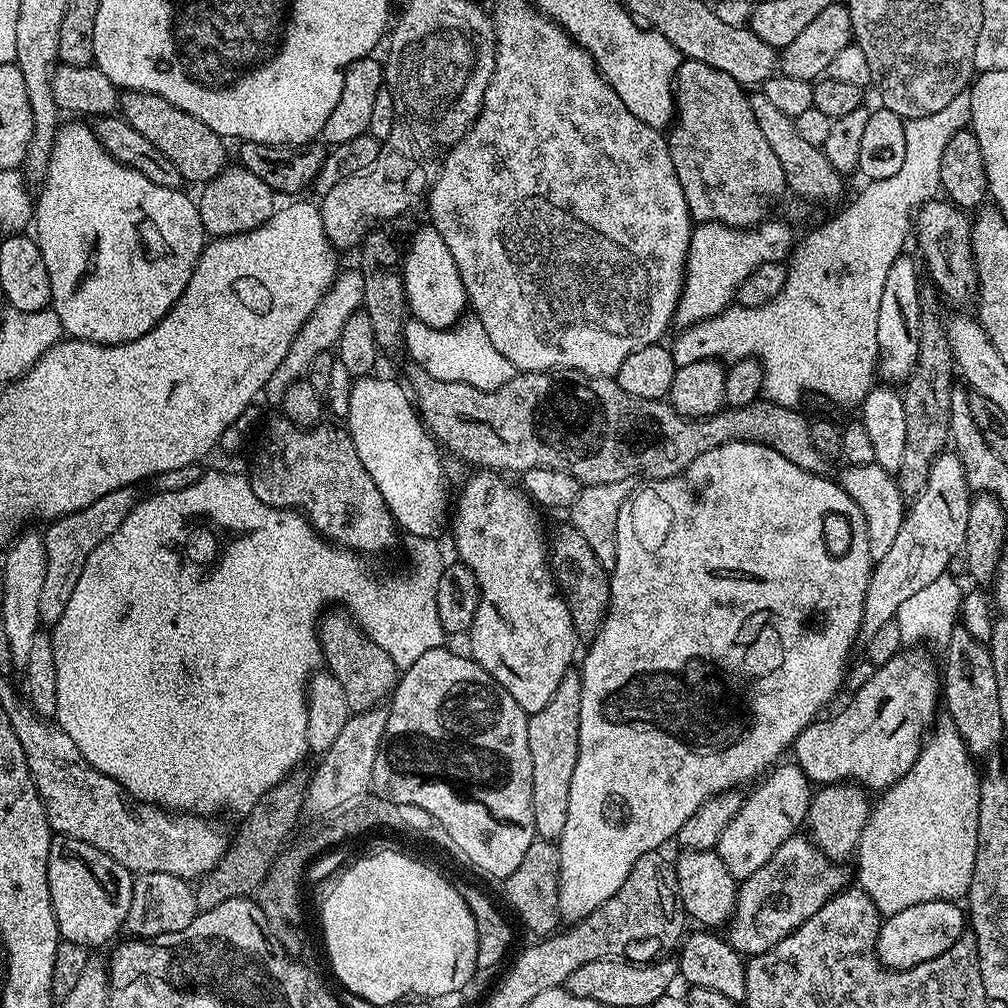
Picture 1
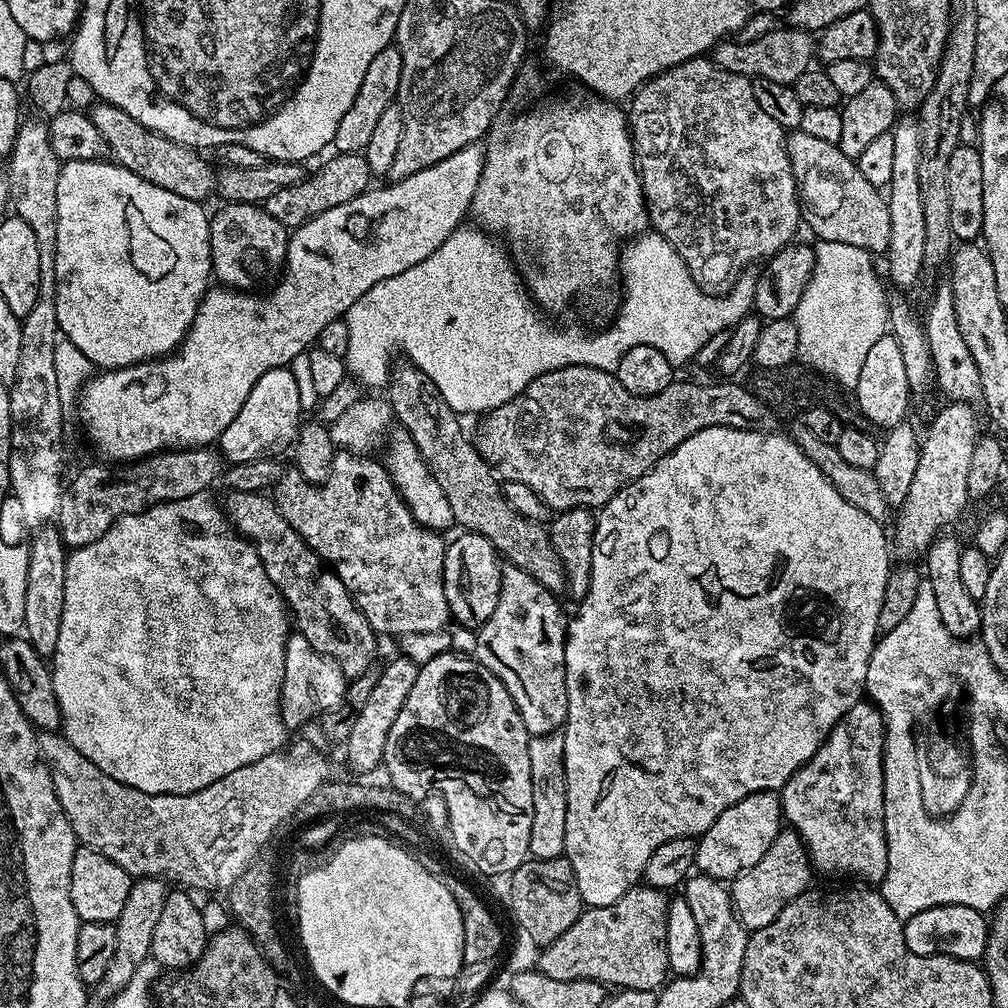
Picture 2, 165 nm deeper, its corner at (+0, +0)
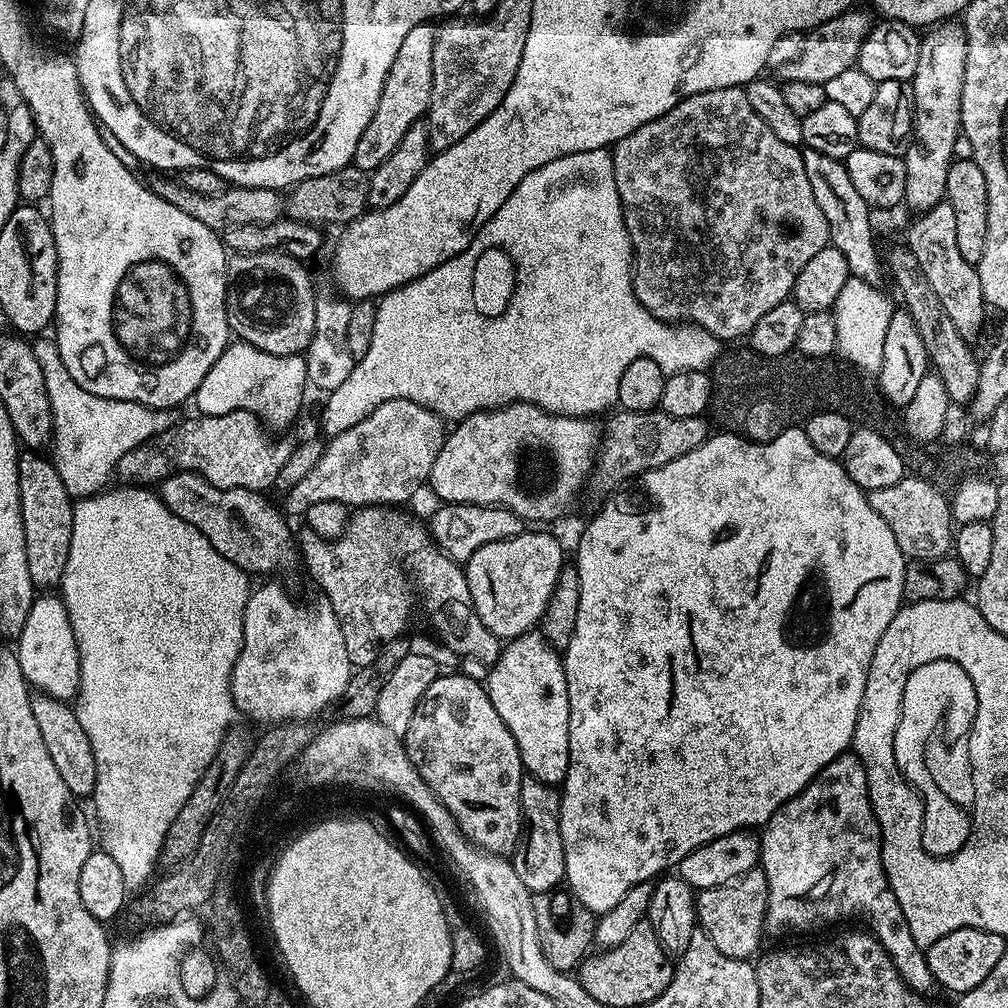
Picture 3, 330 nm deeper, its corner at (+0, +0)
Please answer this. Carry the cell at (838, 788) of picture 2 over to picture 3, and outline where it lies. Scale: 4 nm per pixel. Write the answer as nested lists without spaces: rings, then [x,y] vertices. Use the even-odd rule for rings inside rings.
[[[851,751],[842,753],[838,758],[834,758],[834,762],[830,762],[823,770],[816,775],[805,788],[799,789],[798,795],[787,800],[775,814],[769,818],[768,823],[763,825],[762,831],[759,833],[760,838],[760,862],[759,867],[764,869],[766,874],[766,882],[768,883],[768,905],[766,906],[766,918],[764,926],[767,935],[784,936],[787,932],[808,932],[811,928],[816,928],[819,924],[836,924],[839,920],[861,920],[863,927],[871,932],[877,940],[881,941],[886,950],[886,954],[890,954],[890,958],[894,962],[894,966],[898,970],[898,974],[910,985],[913,990],[921,994],[931,993],[931,988],[937,987],[934,974],[928,965],[927,955],[914,942],[914,934],[910,934],[910,922],[906,922],[906,914],[902,914],[902,906],[898,902],[898,898],[894,894],[894,890],[889,886],[888,879],[884,873],[882,866],[882,846],[880,845],[880,827],[878,826],[878,818],[874,814],[874,810],[870,806],[870,798],[868,797],[868,779],[866,778],[866,770],[862,766],[862,762]]]

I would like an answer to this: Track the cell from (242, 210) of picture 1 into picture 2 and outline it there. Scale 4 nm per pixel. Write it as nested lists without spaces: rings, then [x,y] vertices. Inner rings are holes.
[[[241,202],[225,203],[217,216],[211,217],[210,250],[212,270],[221,285],[238,290],[252,290],[271,272],[279,273],[288,255],[289,229],[269,214],[264,206]]]

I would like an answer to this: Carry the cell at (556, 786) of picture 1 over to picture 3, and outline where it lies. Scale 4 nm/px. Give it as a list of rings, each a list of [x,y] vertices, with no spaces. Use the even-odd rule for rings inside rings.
[[[525,775],[520,783],[520,840],[511,853],[511,864],[530,893],[550,892],[565,883],[566,854],[562,846],[560,792],[553,785]]]

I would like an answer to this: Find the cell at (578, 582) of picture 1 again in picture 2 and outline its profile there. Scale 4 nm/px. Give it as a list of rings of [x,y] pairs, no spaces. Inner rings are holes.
[[[404,362],[401,368],[391,369],[387,390],[386,399],[391,405],[395,423],[400,423],[408,431],[407,439],[446,494],[455,523],[461,529],[486,537],[507,563],[530,574],[539,584],[546,586],[546,590],[553,594],[563,593],[566,588],[564,567],[548,536],[547,527],[524,518],[518,514],[518,510],[508,505],[492,467],[480,457],[475,443],[469,437],[468,440],[464,437],[456,421],[459,420],[457,413],[436,395],[430,378],[413,363]]]

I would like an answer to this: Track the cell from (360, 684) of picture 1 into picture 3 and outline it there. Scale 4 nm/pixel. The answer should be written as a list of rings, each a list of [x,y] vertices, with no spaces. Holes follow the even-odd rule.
[[[175,471],[165,480],[160,481],[158,495],[160,501],[170,511],[178,514],[178,518],[190,522],[190,526],[199,530],[208,539],[210,546],[214,546],[214,550],[218,550],[218,554],[225,556],[230,564],[238,565],[244,572],[249,574],[284,572],[295,560],[297,563],[298,548],[294,543],[294,532],[288,529],[286,522],[288,520],[282,515],[279,507],[276,507],[276,509],[267,504],[263,500],[265,497],[259,492],[251,492],[245,488],[219,488],[211,484],[206,478],[202,478],[198,472]]]

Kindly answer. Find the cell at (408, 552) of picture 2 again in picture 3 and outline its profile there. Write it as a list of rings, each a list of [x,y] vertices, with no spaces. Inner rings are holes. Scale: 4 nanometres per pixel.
[[[373,504],[369,507],[357,507],[349,515],[348,525],[337,540],[327,540],[307,526],[298,532],[298,552],[302,564],[308,567],[310,575],[316,579],[318,587],[324,591],[323,599],[334,610],[338,622],[342,626],[342,638],[346,638],[346,654],[350,654],[350,662],[356,668],[365,668],[376,661],[378,646],[390,640],[401,639],[408,628],[408,619],[412,616],[412,584],[408,581],[408,572],[404,568],[412,568],[416,575],[416,584],[424,595],[424,608],[432,619],[438,635],[452,652],[460,656],[469,656],[483,666],[495,664],[502,647],[501,637],[496,636],[485,626],[482,618],[472,605],[470,586],[464,577],[463,567],[445,554],[432,539],[431,531],[424,528],[412,516],[407,516],[399,507]]]

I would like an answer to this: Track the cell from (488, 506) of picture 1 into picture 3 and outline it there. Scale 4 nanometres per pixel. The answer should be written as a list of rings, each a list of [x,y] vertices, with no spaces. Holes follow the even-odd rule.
[[[543,631],[524,632],[521,636],[511,637],[501,647],[499,658],[487,672],[488,697],[490,702],[494,702],[494,710],[502,714],[502,722],[506,722],[510,734],[514,734],[514,742],[518,742],[525,773],[553,786],[563,785],[568,773],[570,754],[570,698],[566,690],[566,674],[561,653],[552,647]]]

